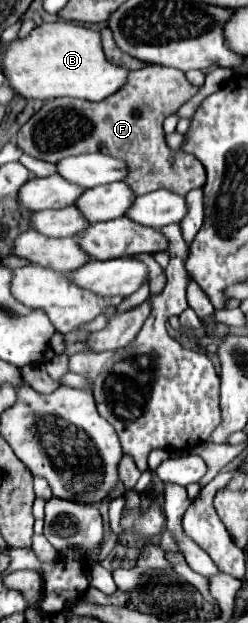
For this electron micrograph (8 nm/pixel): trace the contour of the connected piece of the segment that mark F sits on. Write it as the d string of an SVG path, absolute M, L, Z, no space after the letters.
M145 66L133 70L123 92L115 92L103 102L75 100L75 98L55 98L41 106L37 114L19 130L17 146L45 162L59 162L67 156L87 154L87 152L107 152L111 156L123 156L131 160L131 180L125 180L135 188L135 194L147 194L159 188L187 194L193 188L203 188L205 168L193 154L173 152L165 142L163 120L177 112L199 88L191 86L183 72L163 66Z

